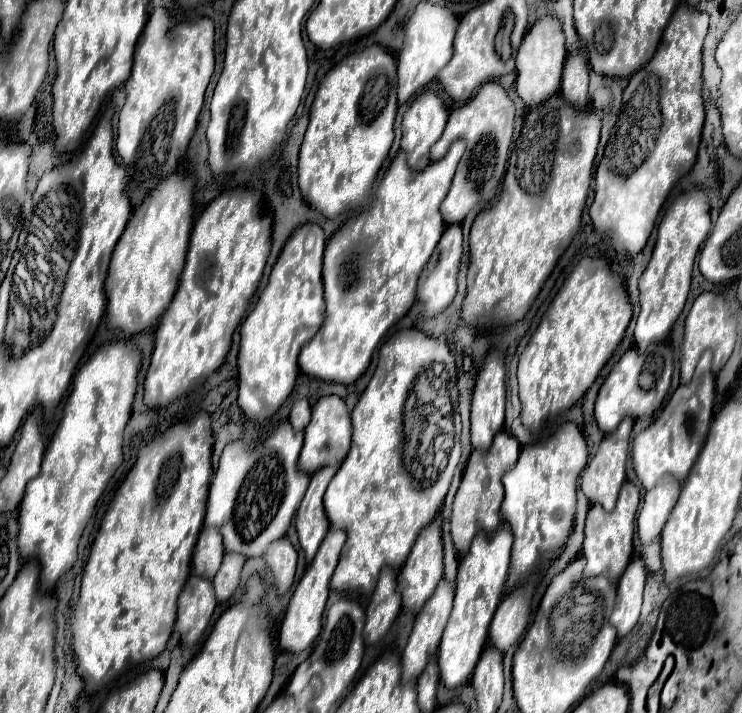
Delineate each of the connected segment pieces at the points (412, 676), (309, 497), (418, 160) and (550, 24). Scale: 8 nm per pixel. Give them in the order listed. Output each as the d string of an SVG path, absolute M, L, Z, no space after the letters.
M443 576L443 582L439 582L435 594L425 602L423 610L415 618L413 632L409 636L409 642L407 642L403 658L401 658L401 664L403 664L403 678L401 678L401 682L415 682L417 676L425 670L427 662L437 654L443 630L447 626L447 620L449 620L449 614L451 614L451 608L453 608L453 598L455 598L455 588L451 588L447 584L445 576Z
M323 466L323 470L317 470L311 476L311 484L305 492L305 498L299 506L297 512L297 532L299 532L299 542L301 548L305 550L305 560L311 562L317 548L321 546L327 530L329 530L329 520L323 510L323 494L335 476L339 466Z
M423 92L413 100L403 116L401 150L413 170L423 170L431 164L429 148L441 138L447 124L447 108L435 92Z
M545 16L537 20L527 32L527 36L523 38L523 44L517 54L515 90L519 98L525 102L525 106L539 106L559 90L565 58L567 58L567 50L565 50L565 36L563 36L561 22L553 16Z

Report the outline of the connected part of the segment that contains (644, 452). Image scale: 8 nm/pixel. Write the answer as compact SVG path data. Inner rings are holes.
M711 352L703 354L703 358L695 370L695 378L689 384L679 386L673 392L667 406L659 414L659 418L649 428L645 428L643 432L639 432L633 438L631 460L633 460L633 468L637 472L637 478L641 480L645 490L653 488L667 474L675 476L679 482L683 482L687 478L691 466L695 464L695 460L705 444L709 424L713 418L715 376L709 370L709 366L711 366Z

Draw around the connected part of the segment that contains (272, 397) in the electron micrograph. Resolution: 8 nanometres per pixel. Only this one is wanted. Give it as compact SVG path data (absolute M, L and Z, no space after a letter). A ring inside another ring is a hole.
M303 224L287 240L279 254L269 284L261 292L255 308L241 324L241 348L239 348L239 408L247 418L255 422L269 420L289 398L299 366L297 356L303 344L307 344L323 324L325 300L323 300L323 250L325 234L317 224ZM313 238L311 246L307 240Z

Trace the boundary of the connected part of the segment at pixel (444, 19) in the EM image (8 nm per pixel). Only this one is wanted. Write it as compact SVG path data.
M421 2L411 14L405 28L405 44L397 58L397 76L399 76L399 104L405 104L419 88L429 84L435 74L451 60L455 26L459 24L457 16L451 14L445 6L437 6L433 2Z

